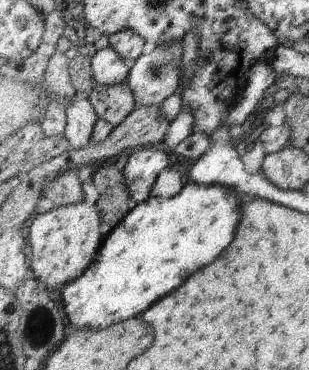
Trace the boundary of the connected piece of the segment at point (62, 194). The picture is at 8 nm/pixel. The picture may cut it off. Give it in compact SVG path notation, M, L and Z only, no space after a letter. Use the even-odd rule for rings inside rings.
M76 171L65 173L56 178L47 185L44 195L51 199L58 208L79 204L86 199L84 183Z

